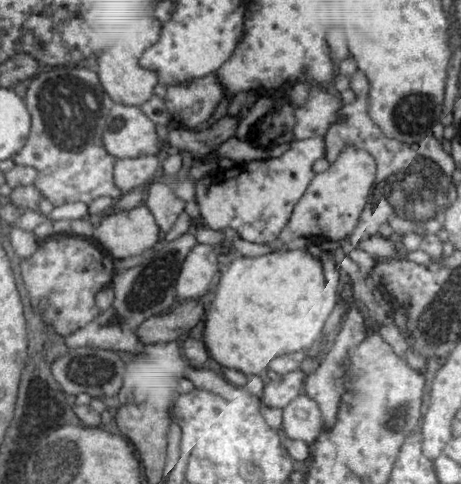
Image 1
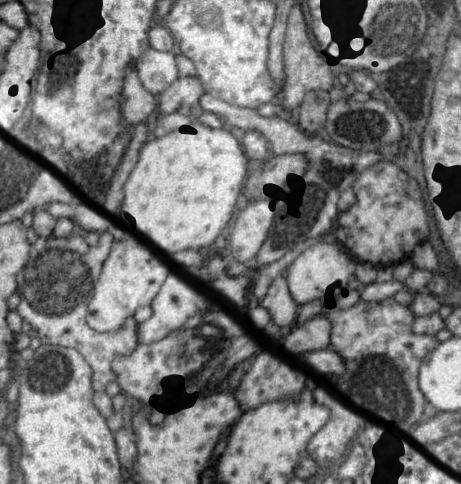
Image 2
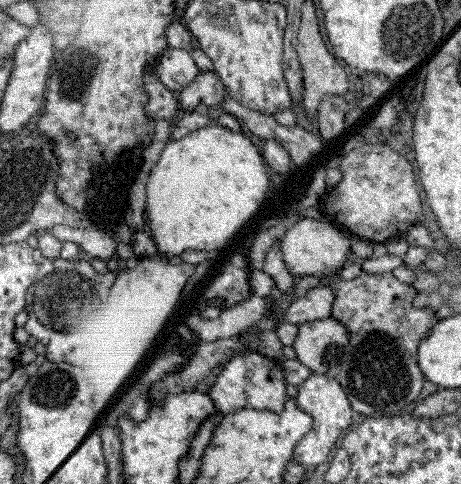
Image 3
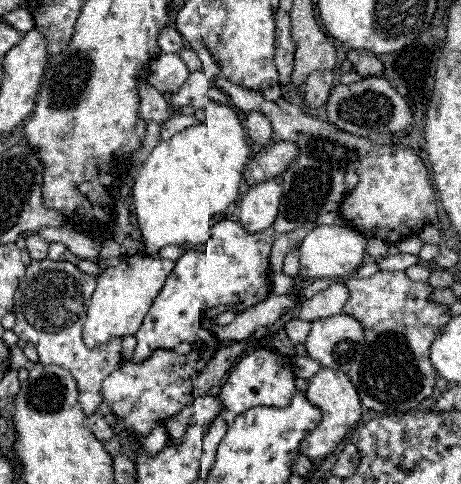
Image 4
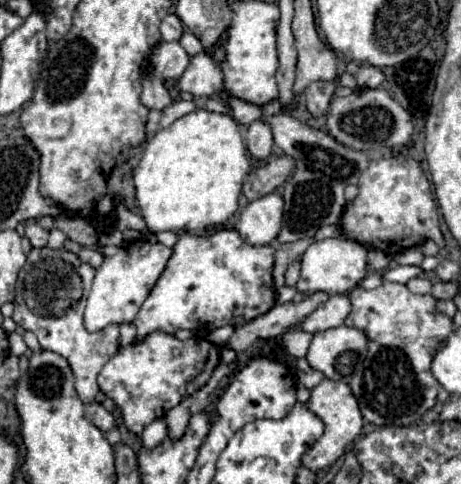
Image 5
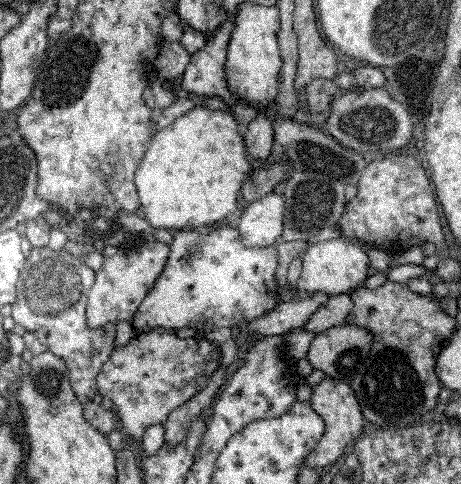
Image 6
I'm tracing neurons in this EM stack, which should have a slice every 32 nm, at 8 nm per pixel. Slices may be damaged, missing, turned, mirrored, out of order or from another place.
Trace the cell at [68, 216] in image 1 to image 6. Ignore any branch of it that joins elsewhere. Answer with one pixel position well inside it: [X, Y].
[403, 274]

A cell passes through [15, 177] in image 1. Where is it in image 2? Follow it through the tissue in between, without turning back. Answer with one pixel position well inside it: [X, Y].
[430, 324]

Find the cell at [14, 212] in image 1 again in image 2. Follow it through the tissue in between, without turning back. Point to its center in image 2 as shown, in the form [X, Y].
[438, 285]

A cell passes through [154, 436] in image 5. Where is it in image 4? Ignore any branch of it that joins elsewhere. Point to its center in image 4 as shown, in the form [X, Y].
[156, 442]

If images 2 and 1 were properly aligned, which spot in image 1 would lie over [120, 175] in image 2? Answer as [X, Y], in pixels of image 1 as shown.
[338, 315]

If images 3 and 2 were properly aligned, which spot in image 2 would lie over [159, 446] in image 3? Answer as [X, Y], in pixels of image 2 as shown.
[177, 456]

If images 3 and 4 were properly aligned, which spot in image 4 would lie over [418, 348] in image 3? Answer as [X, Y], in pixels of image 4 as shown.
[430, 346]

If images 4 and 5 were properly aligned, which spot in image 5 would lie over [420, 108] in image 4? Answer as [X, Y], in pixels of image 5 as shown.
[420, 121]

